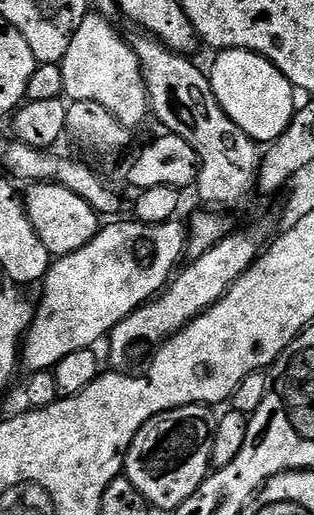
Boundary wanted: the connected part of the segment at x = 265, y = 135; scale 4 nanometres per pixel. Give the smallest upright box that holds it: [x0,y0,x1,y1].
[209,49,297,143]

